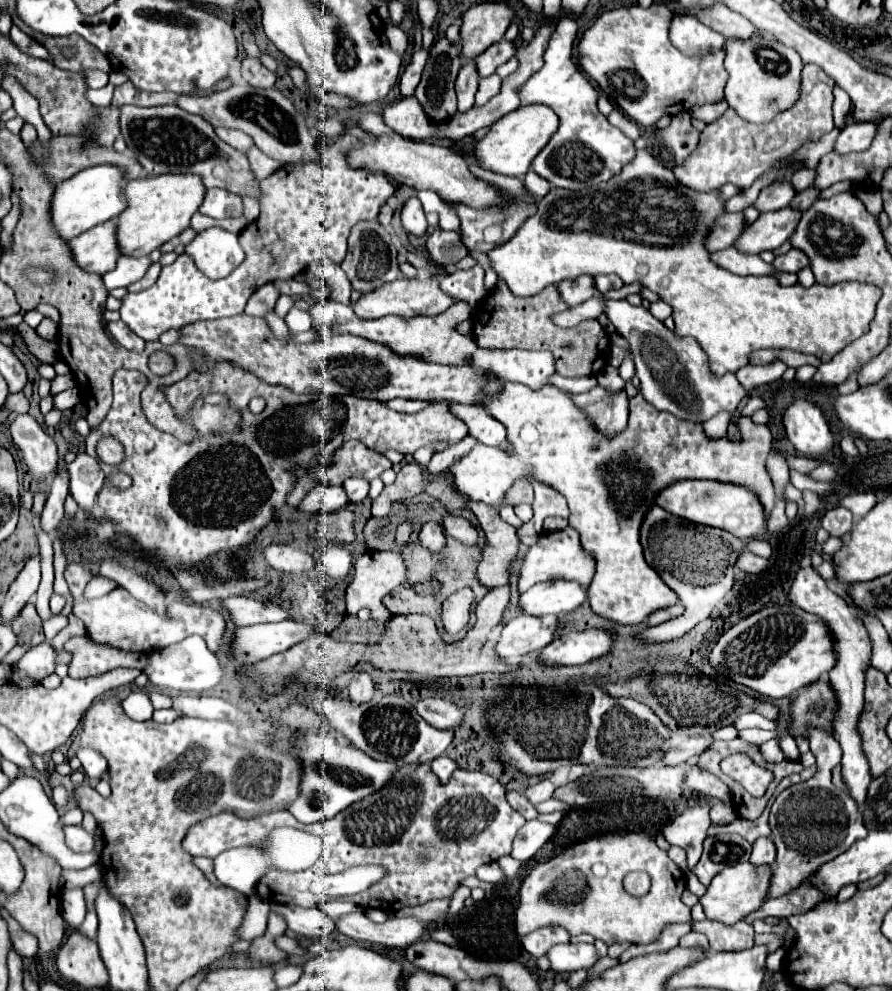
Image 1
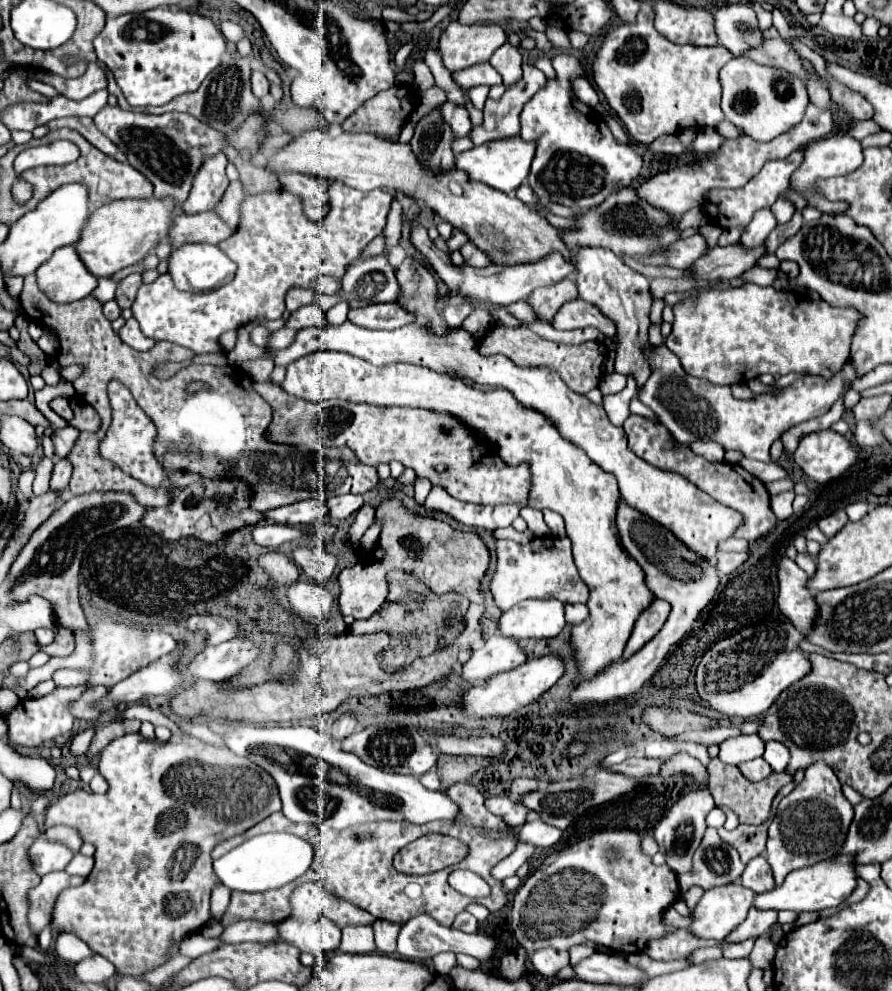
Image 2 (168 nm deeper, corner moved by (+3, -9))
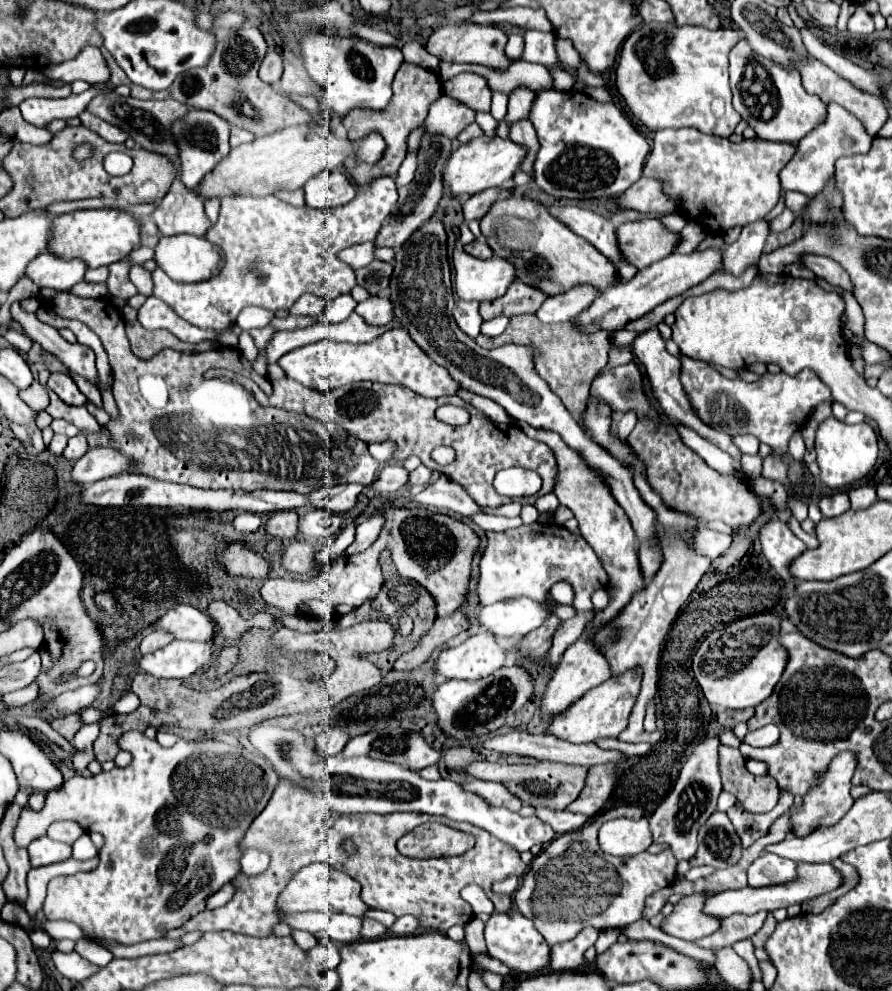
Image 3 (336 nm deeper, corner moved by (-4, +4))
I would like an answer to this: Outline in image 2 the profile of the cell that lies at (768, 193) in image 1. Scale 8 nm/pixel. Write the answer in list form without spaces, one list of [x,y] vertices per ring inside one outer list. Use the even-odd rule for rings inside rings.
[[[771,208],[757,210],[757,214],[753,214],[753,220],[749,222],[749,226],[745,228],[745,232],[741,236],[741,244],[749,246],[749,248],[763,244],[775,226],[777,226],[777,220],[775,220],[775,214],[771,212]]]

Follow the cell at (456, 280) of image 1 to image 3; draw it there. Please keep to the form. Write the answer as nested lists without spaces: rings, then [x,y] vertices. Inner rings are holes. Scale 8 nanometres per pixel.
[[[458,301],[456,309],[454,309],[454,319],[458,323],[458,327],[472,339],[476,339],[480,335],[480,325],[482,325],[482,317],[478,313],[476,303],[466,303],[466,301]]]

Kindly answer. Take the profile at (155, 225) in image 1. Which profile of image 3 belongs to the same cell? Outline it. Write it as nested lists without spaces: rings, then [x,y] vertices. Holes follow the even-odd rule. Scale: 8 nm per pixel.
[[[86,209],[54,217],[48,251],[56,253],[56,257],[68,257],[68,261],[80,259],[88,265],[88,269],[98,269],[102,265],[124,261],[138,243],[140,225],[134,215],[118,209]]]

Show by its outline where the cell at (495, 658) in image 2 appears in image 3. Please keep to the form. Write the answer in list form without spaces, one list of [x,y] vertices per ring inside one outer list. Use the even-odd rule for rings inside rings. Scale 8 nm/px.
[[[482,631],[458,647],[444,649],[434,663],[434,671],[446,679],[480,679],[500,669],[504,659],[506,651],[498,647],[496,637]]]

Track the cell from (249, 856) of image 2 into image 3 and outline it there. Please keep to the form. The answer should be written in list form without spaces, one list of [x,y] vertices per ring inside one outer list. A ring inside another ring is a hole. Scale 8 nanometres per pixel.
[[[244,849],[240,865],[242,865],[242,873],[258,875],[258,873],[268,869],[270,855],[266,851],[260,851],[260,849]]]

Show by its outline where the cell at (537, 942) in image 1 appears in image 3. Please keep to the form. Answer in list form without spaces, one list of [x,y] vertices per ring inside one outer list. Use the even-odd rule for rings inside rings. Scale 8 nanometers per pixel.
[[[590,927],[590,929],[584,929],[576,939],[554,945],[550,955],[550,969],[560,973],[578,971],[584,965],[584,951],[596,943],[598,933],[600,933],[598,929]]]

